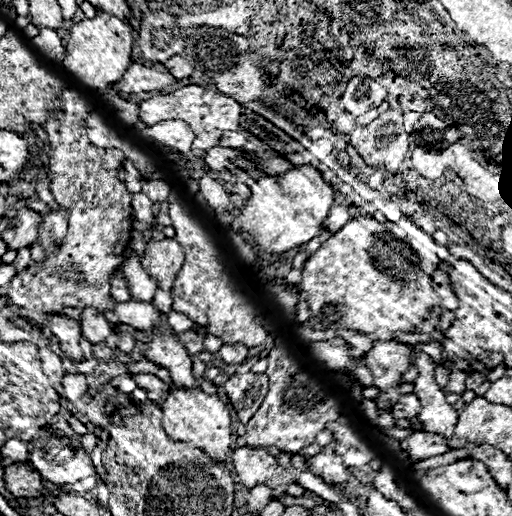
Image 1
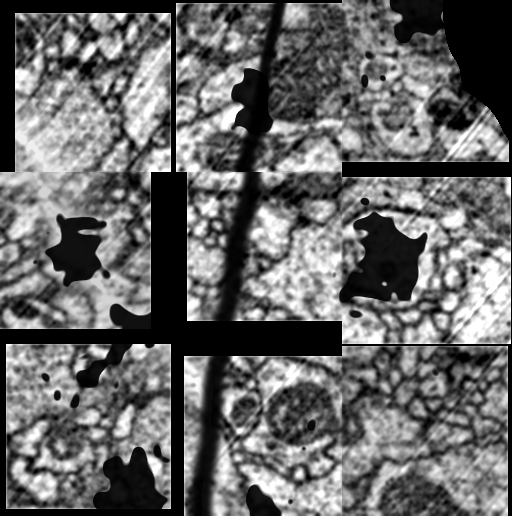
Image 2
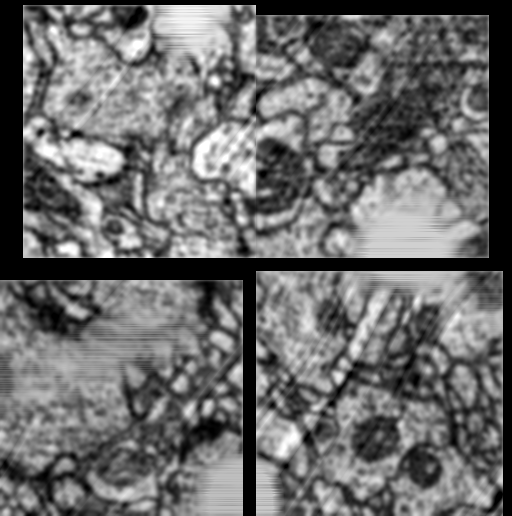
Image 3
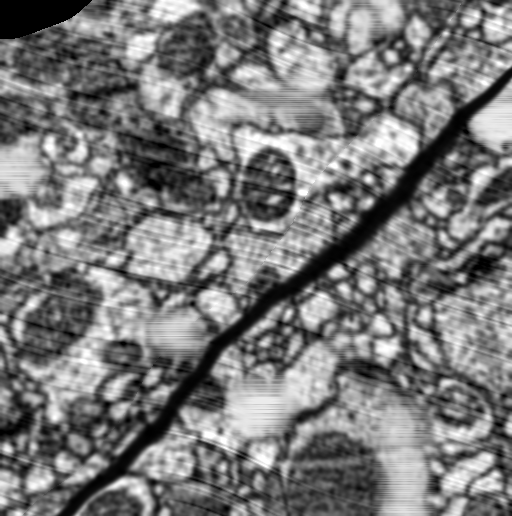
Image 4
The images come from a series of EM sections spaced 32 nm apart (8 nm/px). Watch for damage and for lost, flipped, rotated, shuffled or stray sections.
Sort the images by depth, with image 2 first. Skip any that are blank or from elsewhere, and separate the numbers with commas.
2, 1, 3, 4

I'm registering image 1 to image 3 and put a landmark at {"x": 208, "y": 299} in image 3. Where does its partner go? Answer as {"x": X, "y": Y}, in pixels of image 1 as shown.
{"x": 126, "y": 266}

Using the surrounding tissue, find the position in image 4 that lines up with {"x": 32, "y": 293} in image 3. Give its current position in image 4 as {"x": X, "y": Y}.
{"x": 496, "y": 249}

